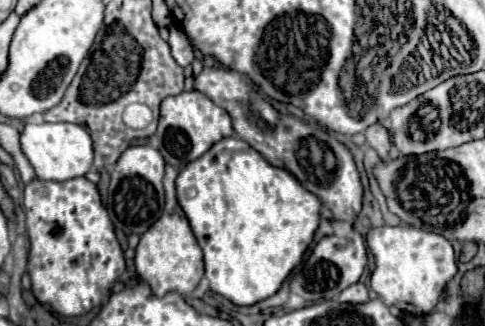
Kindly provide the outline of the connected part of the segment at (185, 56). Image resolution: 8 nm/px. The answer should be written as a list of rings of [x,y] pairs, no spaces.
[[[176,24],[170,26],[170,40],[168,40],[168,44],[172,48],[174,60],[182,68],[186,68],[188,64],[192,64],[192,60],[194,60],[192,46],[190,46],[190,42],[188,42],[188,38],[186,38],[186,34],[184,34],[184,30],[180,26],[176,26]]]

